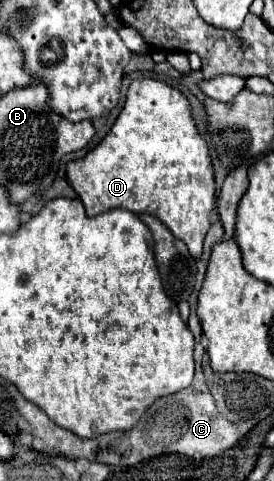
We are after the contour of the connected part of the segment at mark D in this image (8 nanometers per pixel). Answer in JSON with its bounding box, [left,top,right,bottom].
[67,80,215,256]

